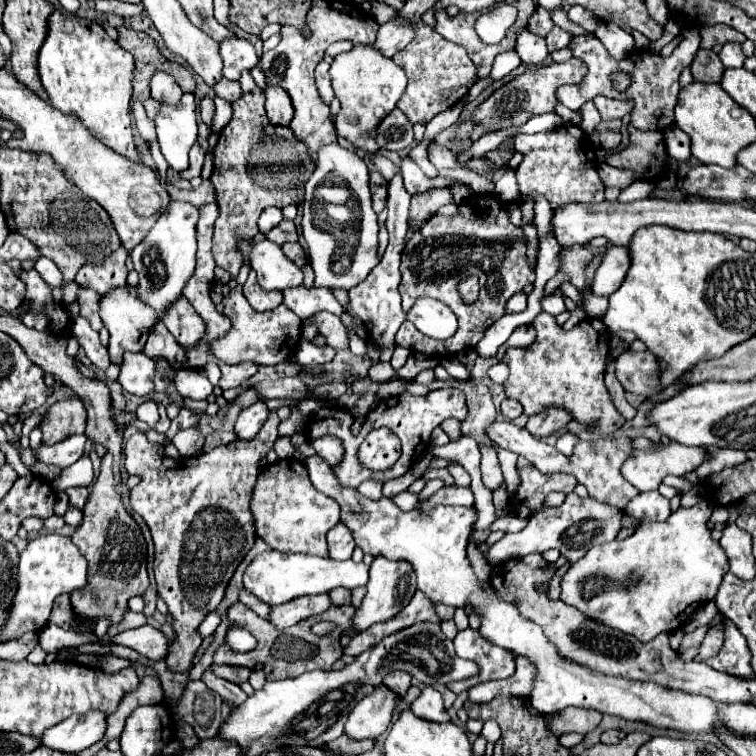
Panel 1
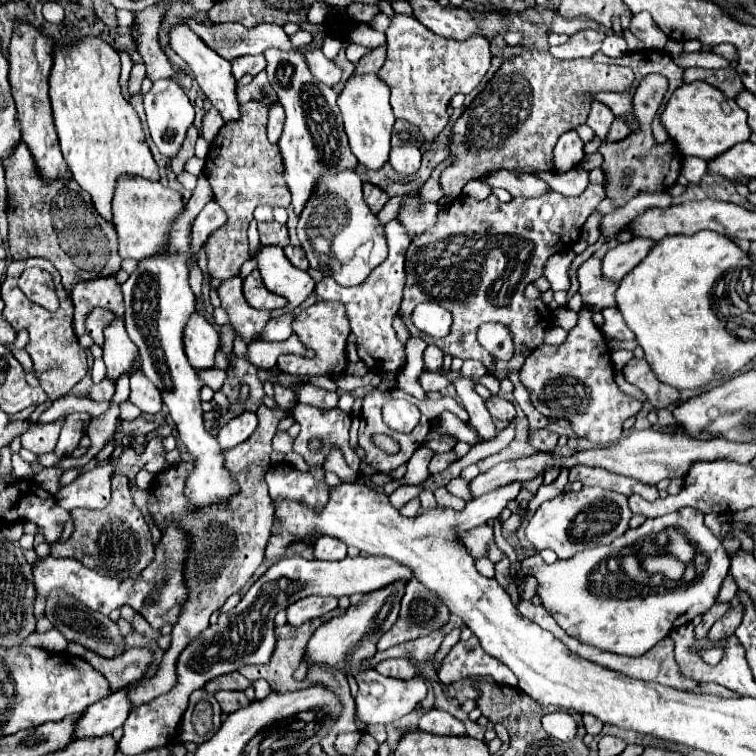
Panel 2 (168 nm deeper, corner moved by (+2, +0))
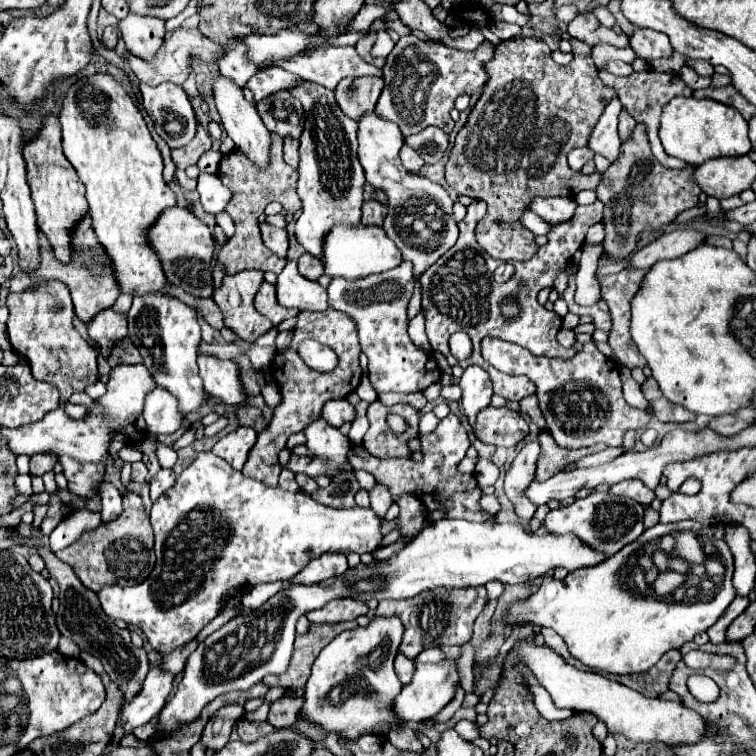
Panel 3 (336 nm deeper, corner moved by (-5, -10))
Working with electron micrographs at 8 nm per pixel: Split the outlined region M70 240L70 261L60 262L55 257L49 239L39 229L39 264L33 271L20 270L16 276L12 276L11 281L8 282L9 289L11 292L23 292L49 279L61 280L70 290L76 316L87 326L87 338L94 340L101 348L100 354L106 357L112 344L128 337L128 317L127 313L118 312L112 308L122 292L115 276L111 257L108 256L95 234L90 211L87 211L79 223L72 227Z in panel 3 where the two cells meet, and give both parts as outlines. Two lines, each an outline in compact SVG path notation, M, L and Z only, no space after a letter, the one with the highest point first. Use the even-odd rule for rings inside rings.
M87 211L83 218L79 220L79 223L72 227L70 230L70 240L70 261L66 263L60 262L55 257L49 239L39 229L39 264L37 268L33 271L20 270L16 276L11 277L8 285L11 292L23 292L32 287L37 287L41 282L49 279L61 280L70 290L76 316L79 320L86 323L91 318L94 318L98 311L112 308L117 297L122 292L115 276L111 257L108 256L107 251L104 250L95 234L90 211Z
M105 308L98 311L94 318L85 323L87 338L91 338L100 346L100 354L106 357L112 344L128 337L127 313L115 311L113 308Z

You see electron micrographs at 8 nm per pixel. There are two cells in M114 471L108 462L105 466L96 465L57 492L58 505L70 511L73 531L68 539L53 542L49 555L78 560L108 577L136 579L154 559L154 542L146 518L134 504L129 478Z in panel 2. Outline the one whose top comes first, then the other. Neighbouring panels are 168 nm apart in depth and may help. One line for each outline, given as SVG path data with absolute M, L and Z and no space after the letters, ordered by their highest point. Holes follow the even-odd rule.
M106 462L105 466L96 465L92 470L79 474L72 483L64 486L57 492L55 498L58 505L69 511L74 510L76 507L104 509L111 500L111 476L115 474L114 471L114 466Z
M124 474L111 476L111 500L104 509L76 507L70 511L73 531L68 539L49 546L52 557L72 558L91 570L118 579L136 579L154 559L154 542L148 522L134 504L129 478Z

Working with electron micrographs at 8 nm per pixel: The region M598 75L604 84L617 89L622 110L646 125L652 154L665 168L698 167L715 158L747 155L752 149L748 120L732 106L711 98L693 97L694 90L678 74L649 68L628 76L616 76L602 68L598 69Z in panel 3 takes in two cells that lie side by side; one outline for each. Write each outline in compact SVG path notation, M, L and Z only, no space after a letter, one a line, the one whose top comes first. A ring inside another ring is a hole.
M598 69L599 78L604 84L612 86L617 89L618 99L621 101L622 110L627 111L635 121L640 121L646 125L647 137L651 143L652 154L661 165L669 169L681 169L688 166L683 160L678 160L674 156L666 154L665 149L661 145L659 130L661 113L666 104L671 99L677 96L691 96L694 90L691 90L683 79L678 74L671 74L669 72L658 72L657 70L647 69L643 72L633 72L628 76L616 76L608 70Z
M693 95L677 96L671 99L664 107L660 118L659 130L660 142L666 154L674 156L678 160L683 160L687 165L694 167L701 166L707 160L722 157L737 157L749 154L752 144L749 139L748 120L743 119L741 113L732 106L727 106L722 102L716 102L711 98L696 98Z

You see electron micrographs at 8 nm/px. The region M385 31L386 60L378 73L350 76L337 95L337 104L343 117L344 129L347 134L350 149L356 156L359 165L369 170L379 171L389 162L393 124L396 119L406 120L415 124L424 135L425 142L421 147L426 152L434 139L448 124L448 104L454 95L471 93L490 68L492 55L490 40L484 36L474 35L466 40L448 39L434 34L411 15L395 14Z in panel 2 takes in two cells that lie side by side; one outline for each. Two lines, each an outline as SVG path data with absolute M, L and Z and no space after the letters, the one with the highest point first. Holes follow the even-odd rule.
M395 14L385 31L387 42L385 44L386 60L377 75L390 88L390 106L394 117L415 124L424 135L425 142L421 147L426 152L434 139L448 124L448 104L454 95L471 93L490 68L492 55L490 53L490 40L484 36L474 35L466 40L448 39L434 34L411 15Z
M377 73L350 76L337 95L337 104L343 117L344 129L350 149L359 165L369 170L379 171L389 162L391 137L396 117L390 106L390 88Z

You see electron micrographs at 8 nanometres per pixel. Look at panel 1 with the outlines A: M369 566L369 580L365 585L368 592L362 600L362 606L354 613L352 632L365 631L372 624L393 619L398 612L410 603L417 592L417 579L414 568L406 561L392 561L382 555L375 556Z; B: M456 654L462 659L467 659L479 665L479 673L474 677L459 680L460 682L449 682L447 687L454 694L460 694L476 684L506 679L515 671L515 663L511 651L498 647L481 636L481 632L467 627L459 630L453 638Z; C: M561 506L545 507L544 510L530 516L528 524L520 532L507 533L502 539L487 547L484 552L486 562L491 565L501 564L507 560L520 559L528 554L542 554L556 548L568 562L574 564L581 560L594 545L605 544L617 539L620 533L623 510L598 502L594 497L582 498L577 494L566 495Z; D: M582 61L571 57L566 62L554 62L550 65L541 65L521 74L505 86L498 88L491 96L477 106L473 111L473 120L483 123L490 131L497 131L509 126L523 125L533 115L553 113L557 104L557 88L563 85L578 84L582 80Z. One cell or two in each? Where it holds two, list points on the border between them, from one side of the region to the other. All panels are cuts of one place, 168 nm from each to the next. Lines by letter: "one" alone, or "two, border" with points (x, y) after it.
A: one
B: one
C: one
D: one

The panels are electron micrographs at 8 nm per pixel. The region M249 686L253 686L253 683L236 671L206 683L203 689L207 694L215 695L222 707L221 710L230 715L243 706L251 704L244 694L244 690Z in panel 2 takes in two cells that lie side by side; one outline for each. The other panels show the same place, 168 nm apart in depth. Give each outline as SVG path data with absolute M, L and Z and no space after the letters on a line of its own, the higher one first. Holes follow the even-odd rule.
M236 671L206 683L203 689L207 694L215 695L218 691L244 691L249 686L253 686L253 683Z
M218 691L215 694L216 700L226 714L233 714L243 706L249 706L250 700L244 694L244 691Z

